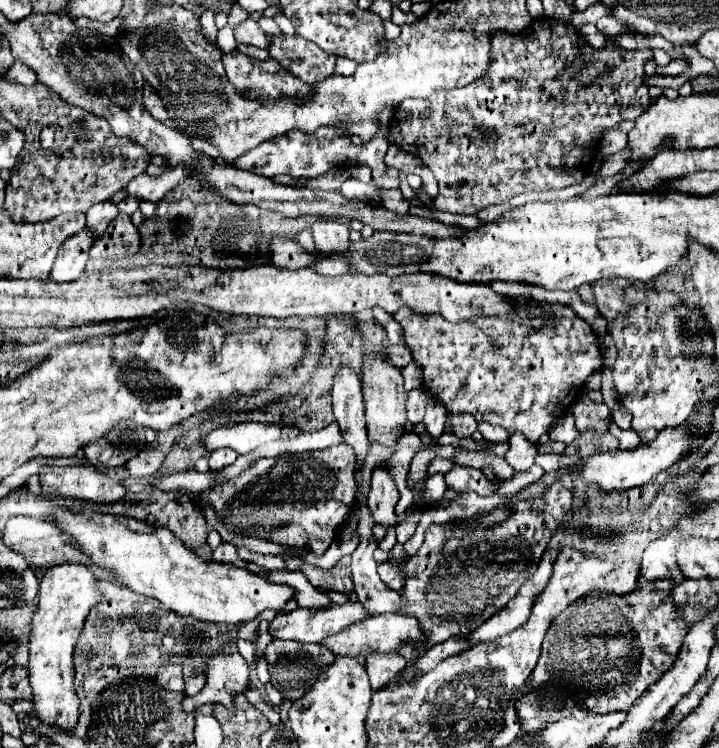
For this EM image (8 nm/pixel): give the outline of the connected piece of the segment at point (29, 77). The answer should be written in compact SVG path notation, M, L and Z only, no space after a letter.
M18 62L12 64L12 68L4 74L4 78L12 80L16 84L24 84L24 86L32 86L36 82L36 74L32 74L30 68L26 68L24 64L18 64Z

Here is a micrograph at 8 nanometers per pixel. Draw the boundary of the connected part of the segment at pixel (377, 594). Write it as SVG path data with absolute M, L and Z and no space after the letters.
M362 514L358 518L360 544L352 554L352 562L350 562L354 590L358 594L358 600L364 604L364 608L372 614L400 612L402 594L390 590L382 580L378 580L376 560L374 560L374 550L378 548L378 540L372 536L372 528L374 528L372 518L368 514Z

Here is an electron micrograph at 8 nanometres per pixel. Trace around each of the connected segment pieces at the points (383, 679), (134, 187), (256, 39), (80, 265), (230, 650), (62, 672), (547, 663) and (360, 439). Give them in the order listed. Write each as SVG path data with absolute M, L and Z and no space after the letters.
M390 652L390 654L370 654L366 656L366 672L370 676L372 690L380 690L392 678L396 678L406 668L404 656Z
M182 166L178 168L166 168L160 176L148 176L148 174L140 174L136 176L136 180L128 182L124 192L126 196L144 200L144 202L158 202L160 198L164 198L164 194L174 188L182 178L186 178L186 170Z
M244 20L234 30L234 36L236 36L236 42L240 42L240 44L252 44L252 46L258 46L264 50L268 50L268 44L270 44L268 34L262 32L262 28L254 20Z
M80 230L76 236L70 236L58 250L54 268L50 272L52 282L72 282L84 274L88 262L88 250L92 246L90 230Z
M237 644L219 647L206 669L206 674L204 690L196 698L184 698L184 712L192 712L204 702L218 702L228 710L234 710L234 696L246 690L250 676L250 668L240 655Z
M60 564L46 570L40 582L38 598L38 610L34 612L30 622L28 676L34 690L34 708L30 716L38 718L44 726L70 732L76 728L80 708L80 700L74 690L72 652L90 608L100 602L100 592L96 588L96 578L92 576L88 566Z
M662 582L646 584L626 596L590 594L554 620L530 680L532 686L548 680L564 684L594 714L628 710L672 666L686 632Z
M342 368L334 378L332 410L346 444L354 448L358 462L362 462L368 452L364 400L360 390L360 378L350 368Z

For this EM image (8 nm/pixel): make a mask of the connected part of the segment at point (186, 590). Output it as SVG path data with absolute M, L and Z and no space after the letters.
M58 512L56 516L58 516L58 526L78 542L84 554L90 554L94 564L108 568L114 576L118 576L118 580L122 580L136 594L158 598L164 608L174 610L180 616L194 616L198 620L216 622L216 624L242 624L242 622L256 620L264 610L270 610L270 608L282 610L296 594L292 586L270 582L256 572L248 572L232 564L202 562L170 530L142 524L142 520L136 520L130 516L114 516L114 514L98 514L98 512L78 512L78 514Z

